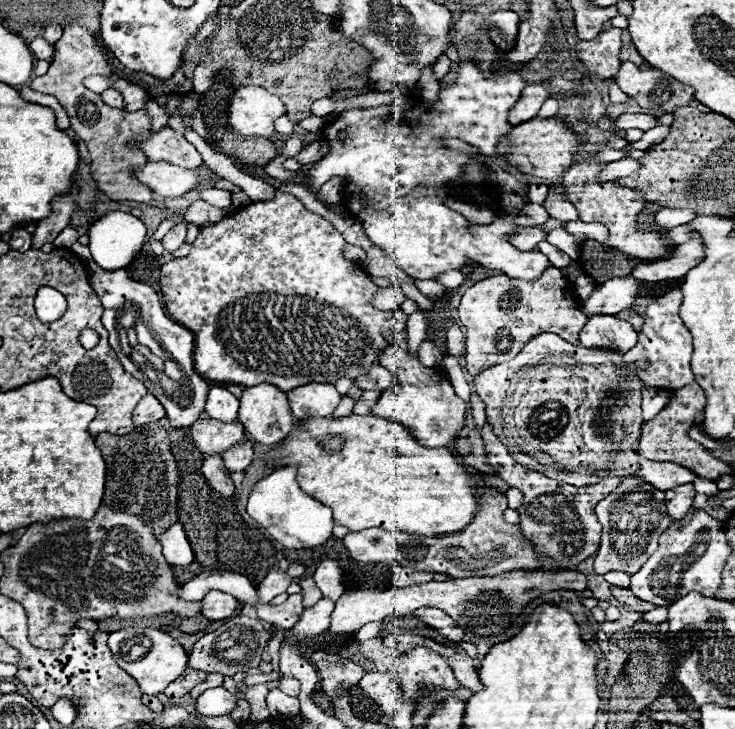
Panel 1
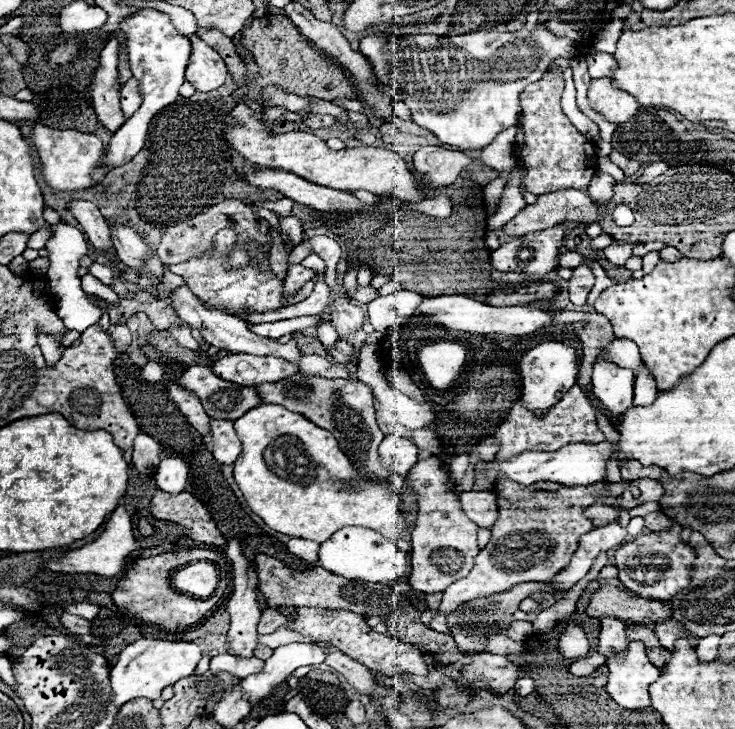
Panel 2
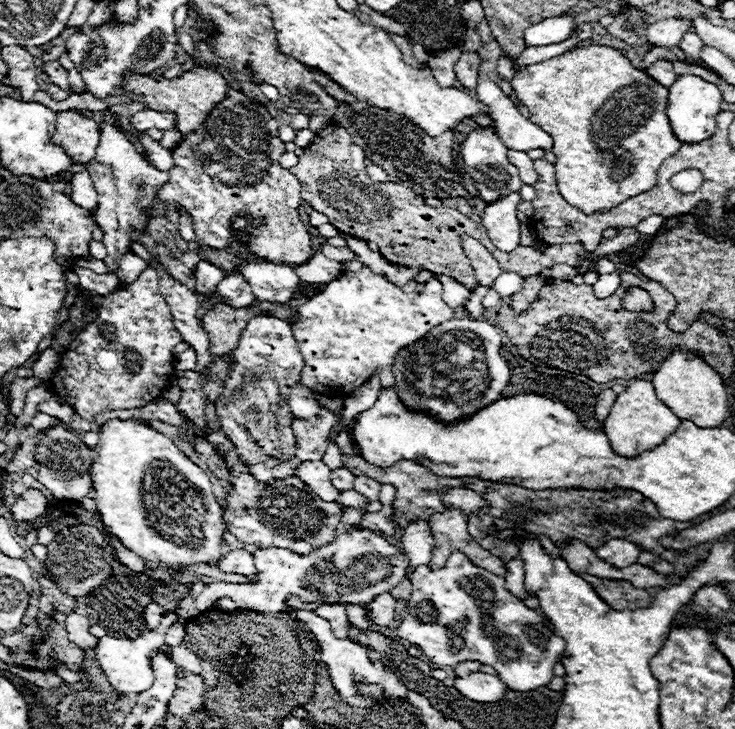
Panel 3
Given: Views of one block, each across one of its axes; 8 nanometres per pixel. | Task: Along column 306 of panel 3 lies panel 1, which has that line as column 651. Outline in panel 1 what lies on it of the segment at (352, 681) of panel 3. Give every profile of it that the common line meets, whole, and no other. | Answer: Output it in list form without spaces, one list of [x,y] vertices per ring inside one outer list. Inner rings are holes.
[[[654,608],[650,612],[644,612],[642,620],[648,622],[650,626],[658,626],[658,624],[662,624],[666,620],[666,612],[668,612],[666,608]]]

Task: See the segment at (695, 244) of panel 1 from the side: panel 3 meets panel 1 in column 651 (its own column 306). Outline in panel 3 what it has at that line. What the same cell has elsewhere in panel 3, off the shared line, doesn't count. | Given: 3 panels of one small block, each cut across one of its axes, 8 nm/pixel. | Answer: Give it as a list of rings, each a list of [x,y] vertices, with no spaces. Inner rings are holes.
[[[316,252],[308,262],[294,268],[298,278],[308,284],[328,284],[342,274],[342,264]]]

